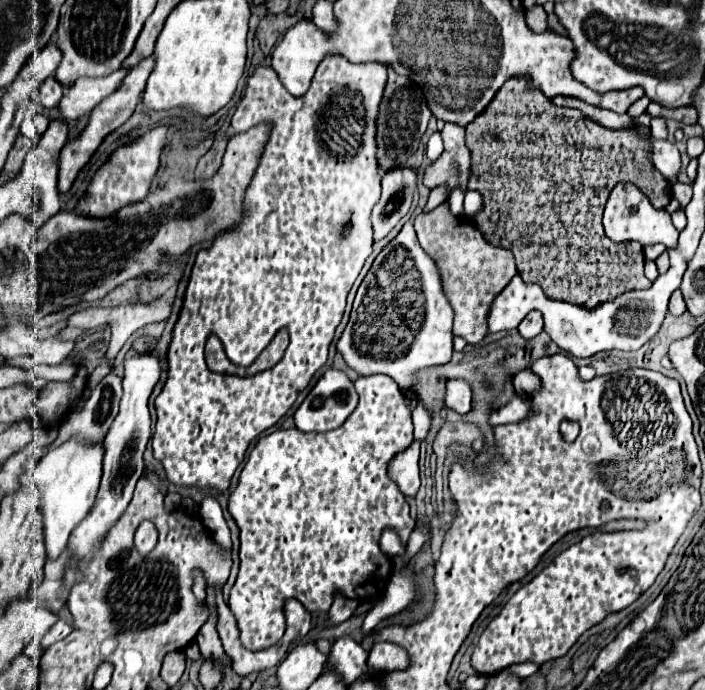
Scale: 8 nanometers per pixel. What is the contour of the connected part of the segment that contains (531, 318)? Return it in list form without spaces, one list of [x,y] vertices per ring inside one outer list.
[[[530,311],[522,323],[518,325],[518,333],[524,337],[524,339],[532,339],[536,337],[538,333],[542,333],[544,329],[544,321],[542,321],[542,313],[540,311]]]

